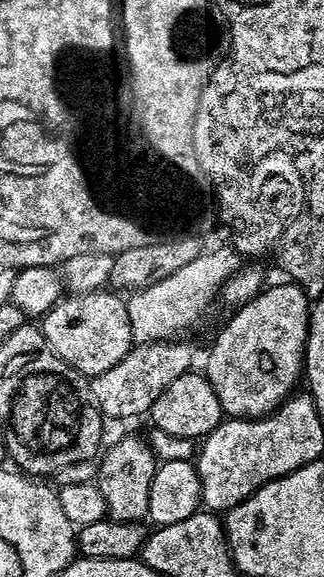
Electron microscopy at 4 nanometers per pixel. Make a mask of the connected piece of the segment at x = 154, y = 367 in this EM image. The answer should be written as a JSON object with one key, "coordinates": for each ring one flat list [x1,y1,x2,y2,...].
{"coordinates":[[184,340,141,342,133,345,114,368,95,375,88,383,88,390,92,393,92,402,105,419,136,418,139,414,147,415,165,388,192,369,192,350]]}

